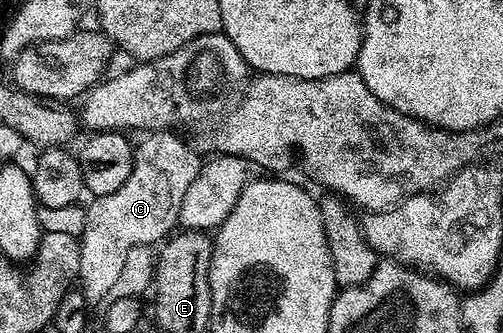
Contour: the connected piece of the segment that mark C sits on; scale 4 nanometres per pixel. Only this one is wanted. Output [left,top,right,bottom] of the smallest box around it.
[78,131,202,305]

